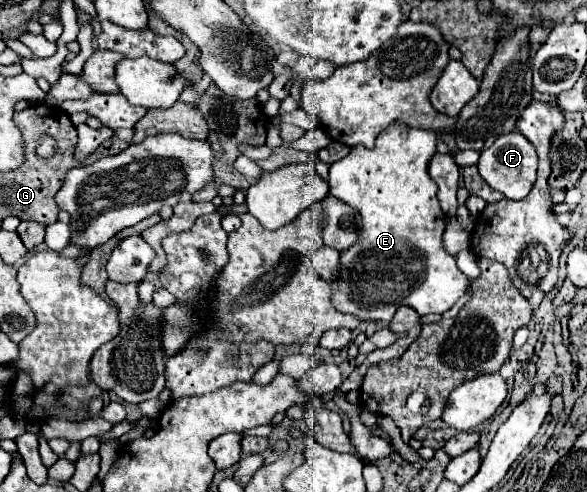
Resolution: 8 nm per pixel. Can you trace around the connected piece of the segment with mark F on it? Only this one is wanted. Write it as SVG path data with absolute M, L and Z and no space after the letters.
M512 131L512 133L500 135L488 149L484 149L480 153L480 159L478 159L476 167L478 167L480 177L492 189L500 191L508 199L518 201L518 199L524 199L530 193L530 189L534 187L536 163L538 163L538 157L536 157L536 149L532 147L532 143L522 133Z

